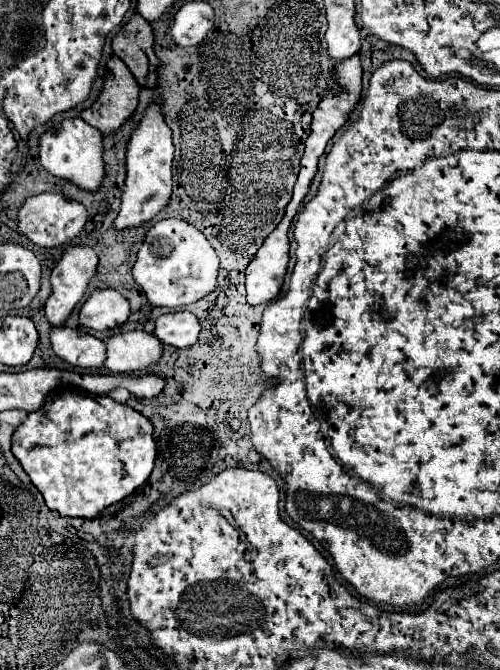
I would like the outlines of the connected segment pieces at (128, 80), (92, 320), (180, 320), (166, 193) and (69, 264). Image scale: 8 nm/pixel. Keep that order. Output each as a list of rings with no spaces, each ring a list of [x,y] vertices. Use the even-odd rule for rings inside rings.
[[[112,57],[108,61],[104,91],[90,109],[82,111],[82,119],[100,129],[102,135],[110,135],[132,117],[138,107],[138,95],[140,85],[134,75],[118,57]]]
[[[100,289],[80,309],[80,323],[94,331],[112,331],[130,317],[130,303],[114,289]]]
[[[176,311],[156,319],[154,335],[172,347],[192,347],[200,337],[198,317],[190,311]]]
[[[152,105],[146,109],[138,129],[132,133],[128,151],[126,151],[126,183],[122,193],[122,209],[114,221],[114,227],[124,231],[130,227],[138,227],[150,219],[154,219],[170,201],[172,195],[172,157],[174,157],[174,145],[172,145],[172,131],[164,123],[160,115],[160,107]]]
[[[76,245],[64,251],[58,265],[52,269],[52,295],[48,297],[44,311],[52,327],[62,327],[70,317],[76,303],[84,297],[88,283],[96,275],[98,255],[84,245]]]

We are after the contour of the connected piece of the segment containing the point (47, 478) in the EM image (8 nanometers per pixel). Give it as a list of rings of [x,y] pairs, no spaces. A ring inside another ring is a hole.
[[[60,391],[44,409],[28,413],[26,421],[12,435],[12,453],[30,475],[46,505],[66,517],[94,519],[106,507],[120,503],[146,483],[156,465],[154,425],[136,409],[116,403],[112,397],[88,395],[82,391]]]

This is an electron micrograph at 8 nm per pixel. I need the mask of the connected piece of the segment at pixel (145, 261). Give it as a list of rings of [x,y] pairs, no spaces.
[[[162,219],[148,233],[138,251],[132,275],[152,305],[182,309],[210,295],[218,285],[220,259],[208,239],[182,219]]]

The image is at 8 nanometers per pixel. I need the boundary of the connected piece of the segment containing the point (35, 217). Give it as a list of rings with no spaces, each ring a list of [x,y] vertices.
[[[40,193],[40,195],[28,197],[26,203],[22,205],[18,213],[18,227],[34,245],[62,247],[82,233],[86,219],[88,219],[88,211],[84,205],[64,199],[62,193]]]

